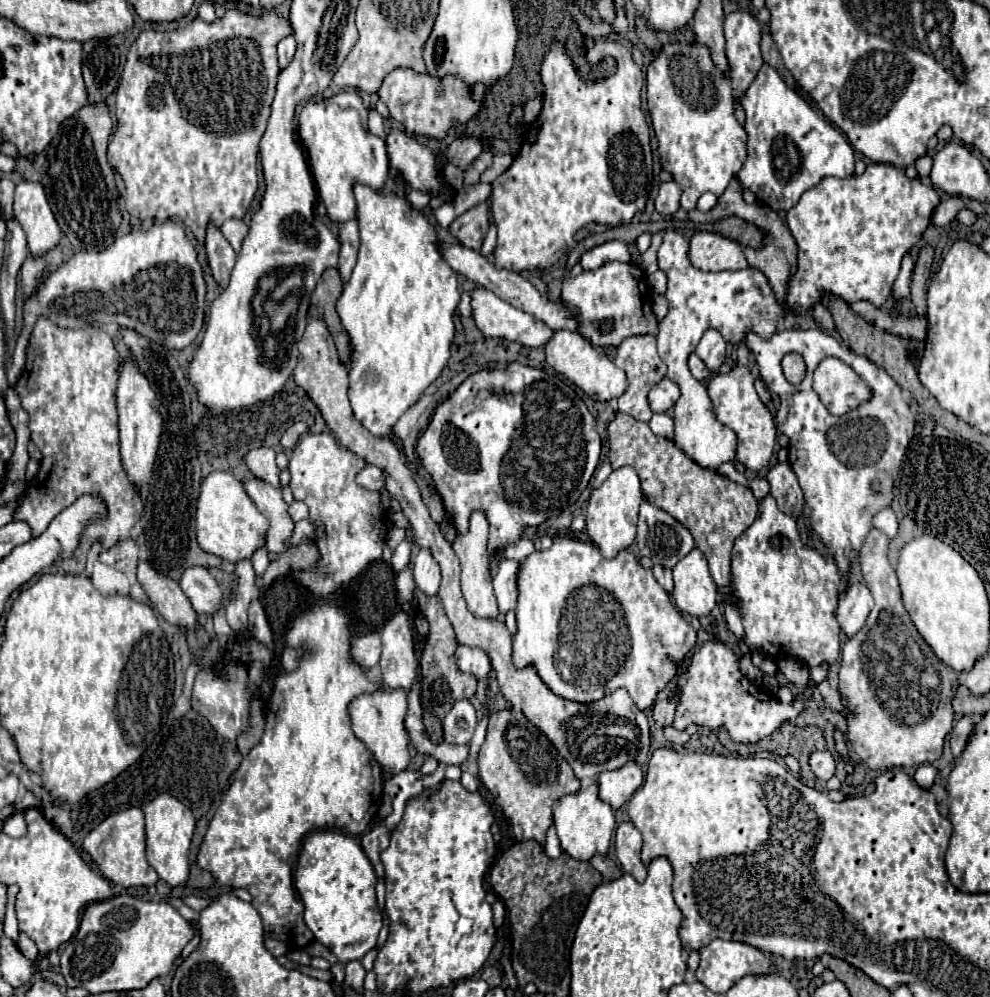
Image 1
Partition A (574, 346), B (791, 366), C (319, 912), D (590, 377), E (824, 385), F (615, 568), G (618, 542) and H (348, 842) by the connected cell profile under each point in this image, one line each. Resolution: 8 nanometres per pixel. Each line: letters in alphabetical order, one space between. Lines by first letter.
A D
B
C H
E
F
G

